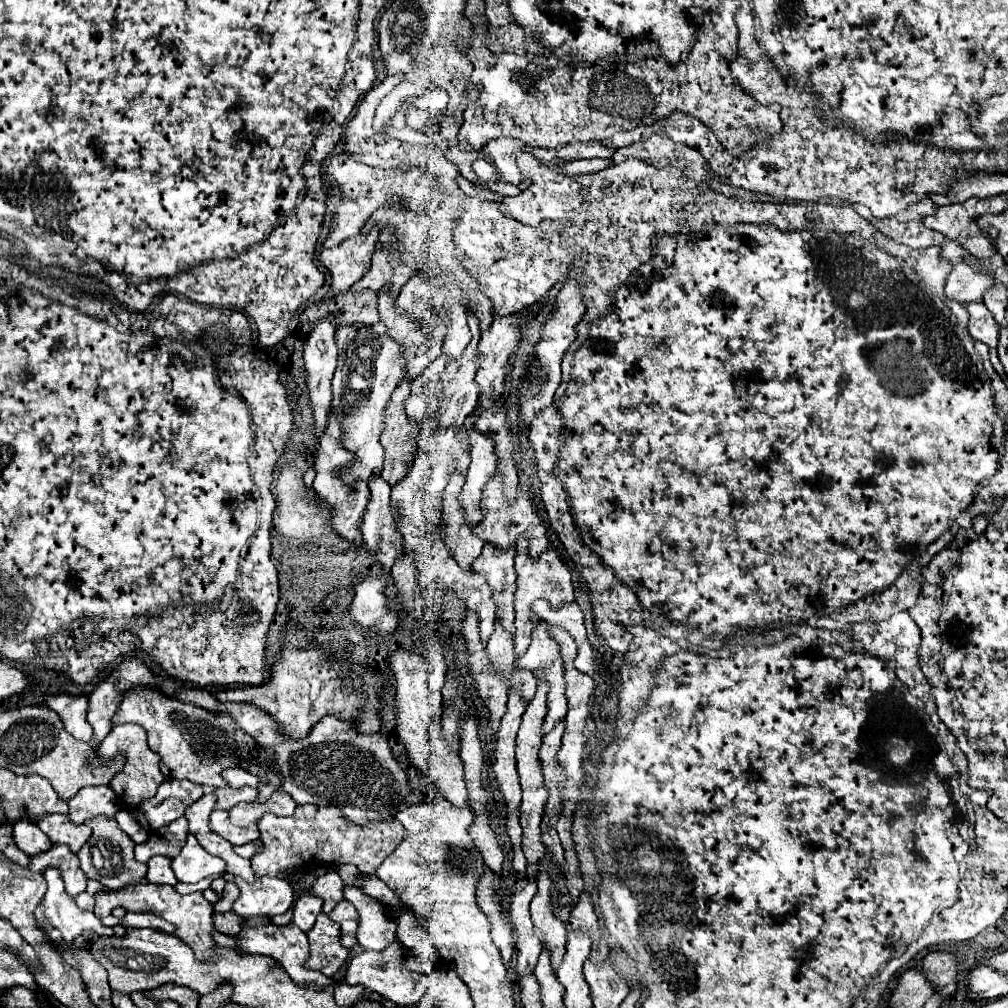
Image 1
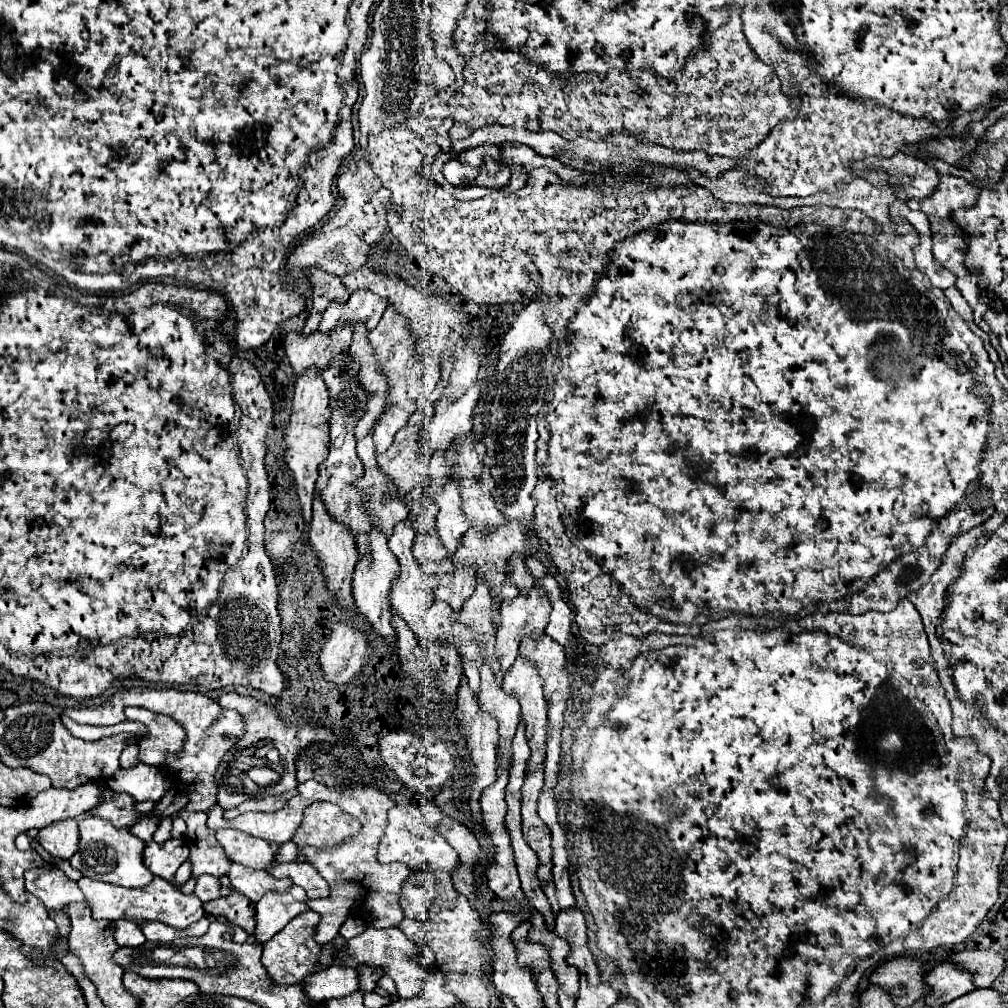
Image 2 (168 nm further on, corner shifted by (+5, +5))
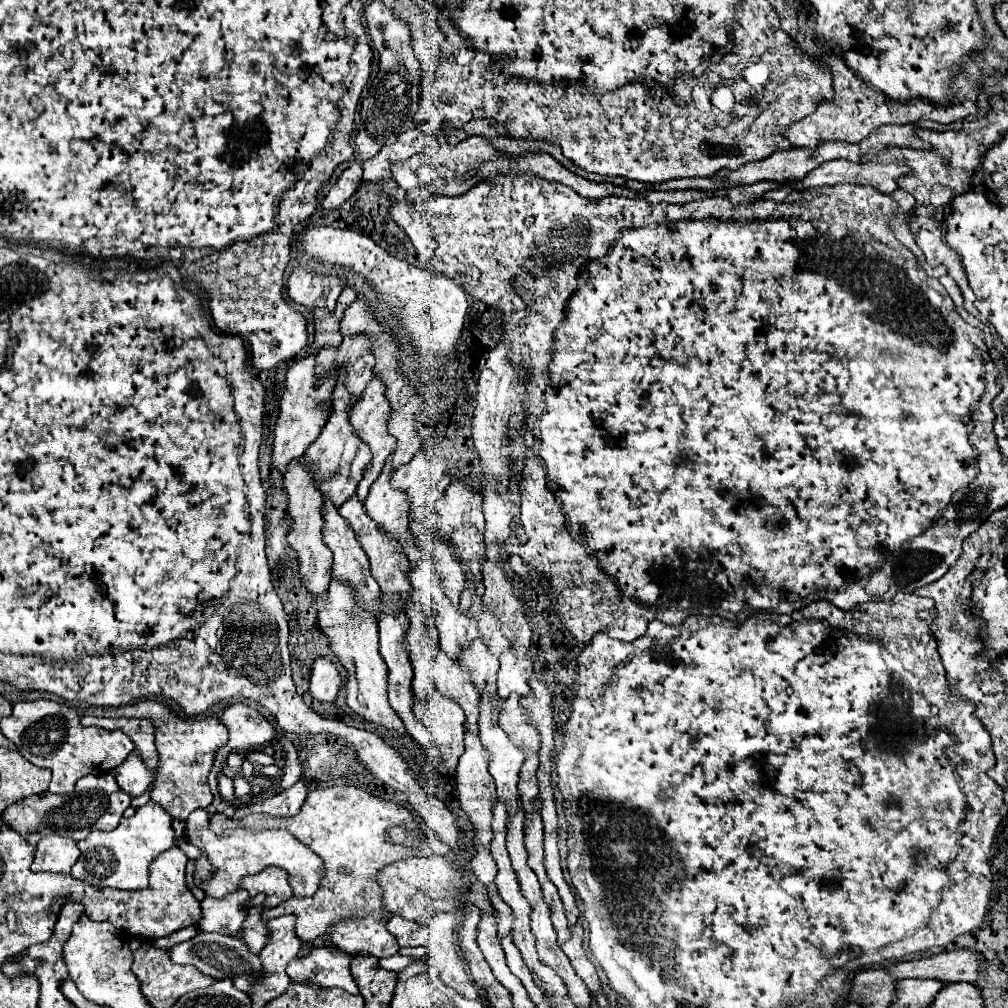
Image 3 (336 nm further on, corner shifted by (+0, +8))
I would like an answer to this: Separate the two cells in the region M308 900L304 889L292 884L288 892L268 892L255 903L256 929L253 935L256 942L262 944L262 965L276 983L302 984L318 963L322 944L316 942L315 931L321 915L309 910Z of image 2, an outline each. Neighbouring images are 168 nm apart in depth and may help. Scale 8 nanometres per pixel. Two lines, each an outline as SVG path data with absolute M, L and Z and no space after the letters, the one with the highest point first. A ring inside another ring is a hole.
M291 885L288 892L268 892L255 903L256 926L253 932L257 943L266 943L294 917L309 910L307 893Z
M307 910L294 917L277 935L262 944L262 965L266 967L273 981L285 985L302 984L307 975L314 972L314 967L318 963L318 955L322 949L322 944L317 943L315 938L316 926L320 920L320 914Z

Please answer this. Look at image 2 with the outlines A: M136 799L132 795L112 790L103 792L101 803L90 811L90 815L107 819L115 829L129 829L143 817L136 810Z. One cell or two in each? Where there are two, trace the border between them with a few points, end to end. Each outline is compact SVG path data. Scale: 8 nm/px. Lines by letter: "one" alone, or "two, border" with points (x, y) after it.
A: one

